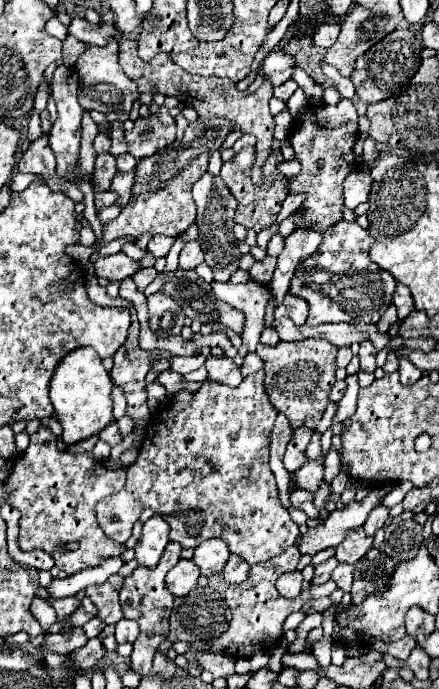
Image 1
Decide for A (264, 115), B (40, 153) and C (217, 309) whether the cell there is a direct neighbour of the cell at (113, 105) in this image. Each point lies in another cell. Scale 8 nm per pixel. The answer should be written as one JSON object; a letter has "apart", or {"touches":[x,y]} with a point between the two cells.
{"A":{"touches":[124,72]},"B":"apart","C":"apart"}

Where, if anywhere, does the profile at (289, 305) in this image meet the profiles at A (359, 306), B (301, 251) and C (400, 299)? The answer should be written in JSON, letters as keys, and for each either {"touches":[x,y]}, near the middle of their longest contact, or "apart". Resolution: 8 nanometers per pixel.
{"A":{"touches":[305,302]},"B":{"touches":[283,299]},"C":"apart"}

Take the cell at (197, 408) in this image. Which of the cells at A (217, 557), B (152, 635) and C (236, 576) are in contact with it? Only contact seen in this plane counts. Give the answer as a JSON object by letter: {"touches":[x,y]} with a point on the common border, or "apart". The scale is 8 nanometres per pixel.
{"A":{"touches":[215,537]},"B":{"touches":[177,542]},"C":{"touches":[241,558]}}

